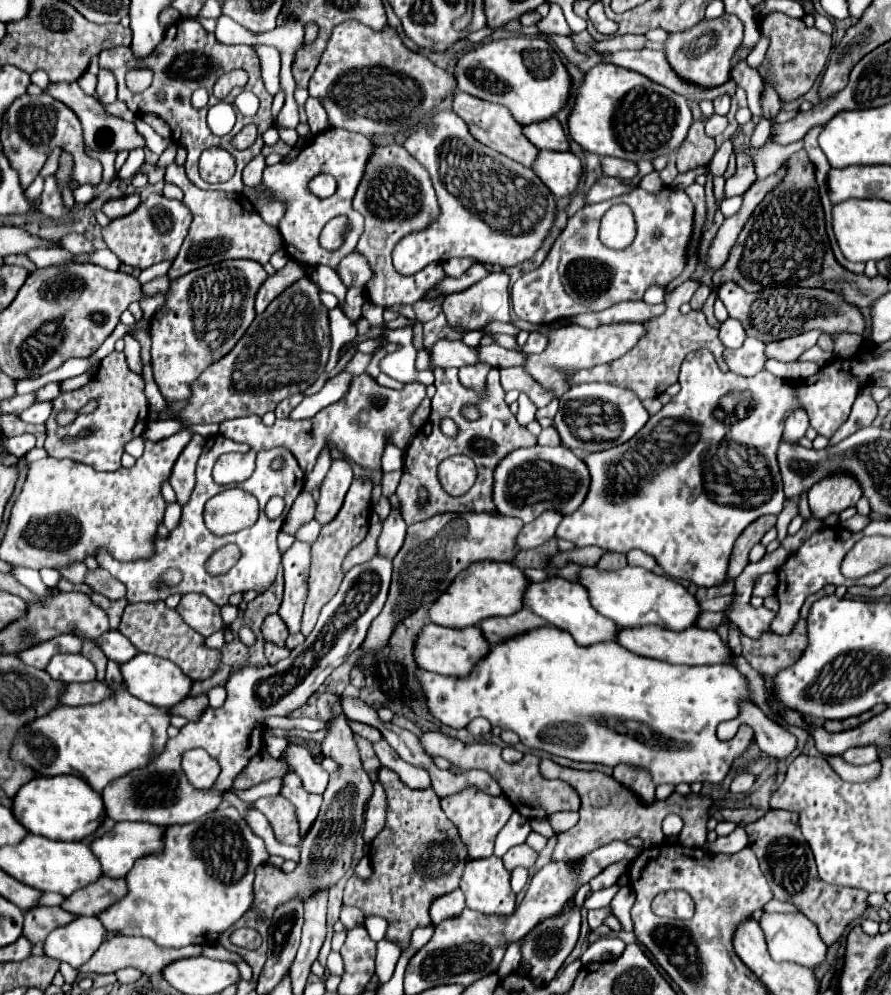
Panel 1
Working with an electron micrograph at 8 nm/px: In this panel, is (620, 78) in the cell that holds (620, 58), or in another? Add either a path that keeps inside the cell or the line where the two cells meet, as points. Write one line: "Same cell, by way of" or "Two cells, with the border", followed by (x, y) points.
Two cells, with the border (602, 62), (636, 71), (663, 87), (679, 92), (691, 103)

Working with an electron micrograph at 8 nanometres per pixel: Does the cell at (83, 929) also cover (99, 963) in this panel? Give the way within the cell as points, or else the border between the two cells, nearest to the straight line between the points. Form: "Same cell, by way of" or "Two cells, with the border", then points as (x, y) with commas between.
Two cells, with the border (60, 962), (68, 963), (72, 968), (79, 968), (93, 956), (93, 953), (108, 938)

